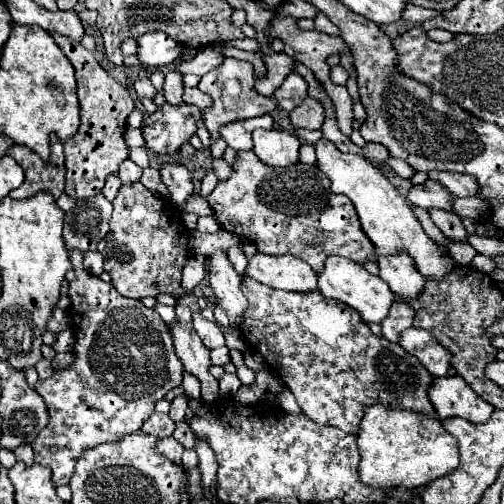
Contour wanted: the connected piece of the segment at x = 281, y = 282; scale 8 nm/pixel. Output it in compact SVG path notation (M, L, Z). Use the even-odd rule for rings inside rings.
M254 253L244 269L244 275L256 279L272 289L282 291L312 291L316 289L318 275L308 263L292 255L266 255Z

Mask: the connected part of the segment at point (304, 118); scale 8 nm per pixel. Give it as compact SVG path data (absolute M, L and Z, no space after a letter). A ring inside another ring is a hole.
M306 97L290 113L290 123L294 127L304 127L304 129L320 129L322 123L324 123L324 109L322 109L322 105L316 99Z

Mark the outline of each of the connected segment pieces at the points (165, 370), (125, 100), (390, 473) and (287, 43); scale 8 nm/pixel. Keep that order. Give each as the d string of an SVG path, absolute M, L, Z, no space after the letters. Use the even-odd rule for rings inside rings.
M68 249L68 255L72 263L72 271L66 275L70 283L68 313L74 325L76 359L34 385L50 413L50 423L32 441L34 461L52 469L56 487L70 483L74 465L86 449L136 433L154 413L156 401L182 385L184 373L172 347L170 329L160 315L138 299L122 297L112 283L86 273L78 249Z
M50 33L64 55L76 69L78 99L80 99L80 127L76 135L64 141L66 157L66 193L74 199L88 199L98 195L104 187L106 175L118 173L120 163L128 157L128 147L122 137L126 129L126 119L134 111L134 101L126 87L114 81L94 59L94 53L84 49L80 41L72 41L64 35Z
M380 403L364 409L364 419L358 431L358 449L360 449L360 479L372 487L398 487L404 485L408 489L428 485L430 481L448 475L458 467L458 443L456 439L442 427L442 421L436 417L428 417L424 413L408 411L408 409L390 409Z
M272 17L270 35L280 39L284 43L284 53L294 61L304 63L314 77L322 81L326 91L336 89L328 77L330 67L326 65L326 57L334 53L340 55L348 49L348 45L342 43L342 37L330 37L320 31L302 31L296 25L296 17Z

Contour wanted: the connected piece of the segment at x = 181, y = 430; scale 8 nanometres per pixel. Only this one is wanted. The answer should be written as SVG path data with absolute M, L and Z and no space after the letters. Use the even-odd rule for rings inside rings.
M182 421L182 423L176 425L174 439L176 439L184 449L194 449L194 445L196 445L196 439L194 439L194 435L192 435L192 429L188 427L186 421Z

